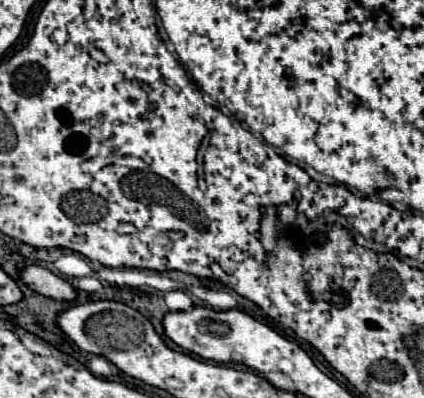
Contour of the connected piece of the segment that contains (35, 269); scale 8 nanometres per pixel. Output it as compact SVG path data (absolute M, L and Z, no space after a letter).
M31 265L21 273L21 279L29 289L37 291L39 295L51 297L55 301L75 301L77 299L77 289L67 279L57 277L45 267Z

